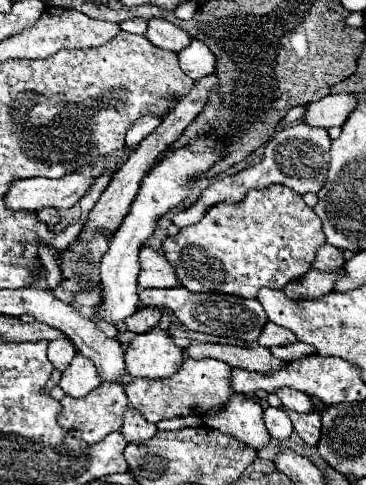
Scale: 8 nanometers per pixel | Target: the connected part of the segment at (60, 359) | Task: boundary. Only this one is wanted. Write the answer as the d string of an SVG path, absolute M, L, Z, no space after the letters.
M56 339L48 343L48 359L58 371L64 371L70 365L72 357L74 357L74 345L70 343L70 339L68 341Z

